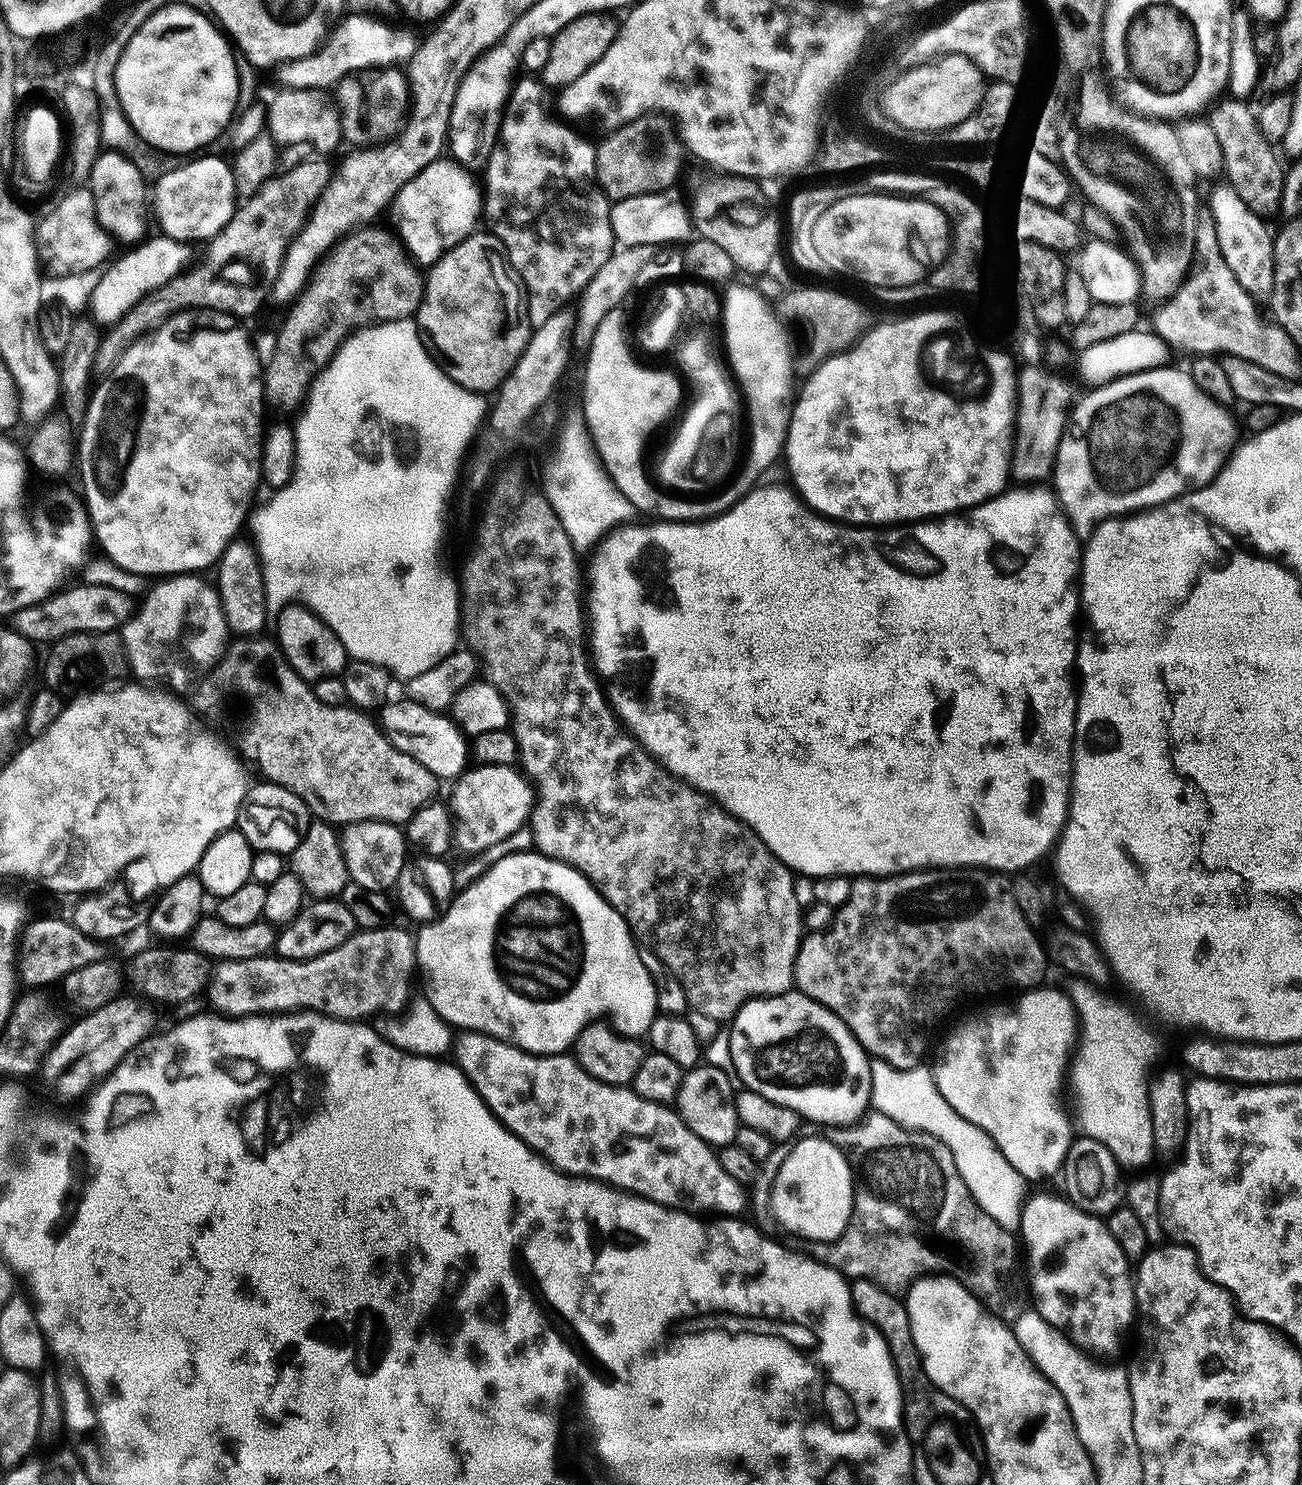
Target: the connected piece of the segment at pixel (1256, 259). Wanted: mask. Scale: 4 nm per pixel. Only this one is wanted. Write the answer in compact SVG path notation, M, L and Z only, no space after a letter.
M1230 186L1216 188L1212 192L1212 218L1216 222L1214 242L1219 245L1226 266L1234 270L1234 278L1238 278L1244 287L1253 293L1271 293L1274 282L1276 262L1274 260L1274 236L1266 225L1265 217L1254 214L1242 198Z

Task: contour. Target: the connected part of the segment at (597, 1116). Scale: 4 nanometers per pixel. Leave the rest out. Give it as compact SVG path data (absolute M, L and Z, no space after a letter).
M461 1031L454 1040L455 1052L454 1063L456 1067L464 1073L465 1078L476 1089L476 1093L488 1105L488 1109L518 1139L525 1140L539 1156L544 1157L549 1164L560 1169L560 1171L568 1172L571 1176L587 1176L593 1180L602 1180L611 1184L613 1188L621 1188L624 1192L633 1192L634 1195L646 1198L650 1202L658 1202L667 1208L681 1208L684 1212L693 1214L723 1214L725 1217L732 1218L737 1214L743 1213L740 1212L743 1208L745 1211L745 1189L738 1182L734 1182L734 1178L730 1178L730 1174L726 1174L726 1170L722 1170L722 1162L720 1161L717 1149L702 1138L698 1138L698 1134L694 1134L694 1130L690 1130L690 1126L686 1126L686 1122L681 1118L680 1113L673 1110L669 1105L650 1102L632 1091L631 1087L607 1084L606 1082L598 1082L598 1078L590 1078L590 1074L586 1074L586 1070L582 1070L582 1066L578 1066L578 1062L571 1055L537 1056L534 1052L524 1052L520 1048L515 1048L513 1044L508 1044L505 1040L487 1036L485 1032Z

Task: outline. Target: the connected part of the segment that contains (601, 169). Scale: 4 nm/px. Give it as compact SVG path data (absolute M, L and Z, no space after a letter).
M660 114L640 116L636 120L626 122L621 128L611 129L596 150L596 181L609 201L615 202L626 198L638 198L638 194L654 194L667 192L672 183L680 176L680 166L686 157L686 149L671 121Z

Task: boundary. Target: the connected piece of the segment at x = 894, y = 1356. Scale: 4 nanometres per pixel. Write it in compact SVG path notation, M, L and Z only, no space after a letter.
M852 1280L852 1305L856 1315L864 1320L886 1342L890 1350L890 1358L894 1362L894 1370L898 1374L900 1393L902 1394L902 1414L904 1415L904 1429L908 1439L913 1442L923 1441L929 1423L941 1418L951 1418L953 1421L961 1422L969 1419L968 1411L958 1401L950 1398L926 1374L922 1366L922 1358L918 1354L918 1346L914 1346L914 1334L910 1330L910 1318L908 1317L907 1303L899 1295L882 1290L874 1282L869 1280Z

